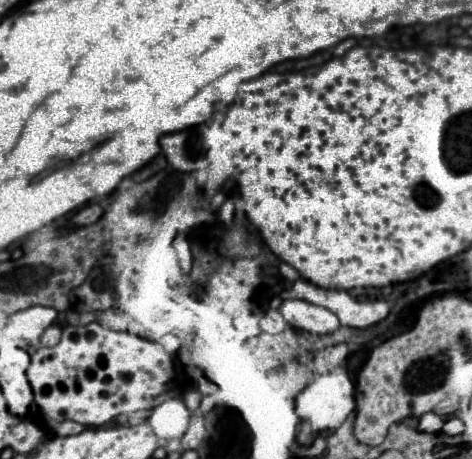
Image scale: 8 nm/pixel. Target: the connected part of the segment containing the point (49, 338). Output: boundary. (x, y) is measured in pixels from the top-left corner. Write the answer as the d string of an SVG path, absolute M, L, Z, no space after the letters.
M50 325L42 337L40 337L42 345L56 345L56 341L60 341L60 327L58 325Z

